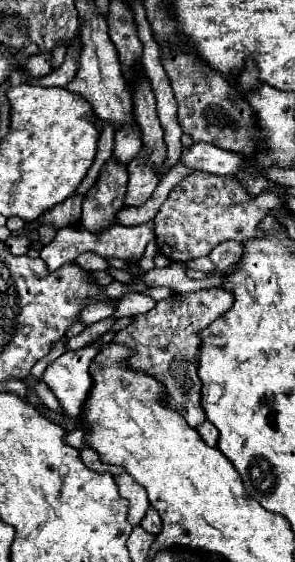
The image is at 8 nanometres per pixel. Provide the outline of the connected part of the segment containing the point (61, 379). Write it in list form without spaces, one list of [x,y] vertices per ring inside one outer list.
[[[113,331],[101,335],[99,341],[77,349],[63,353],[53,365],[49,365],[43,373],[43,381],[49,385],[49,389],[59,399],[65,415],[73,421],[81,421],[83,404],[87,401],[87,395],[93,387],[93,379],[89,375],[89,363],[95,359],[95,355],[101,351],[105,343],[113,339]]]

